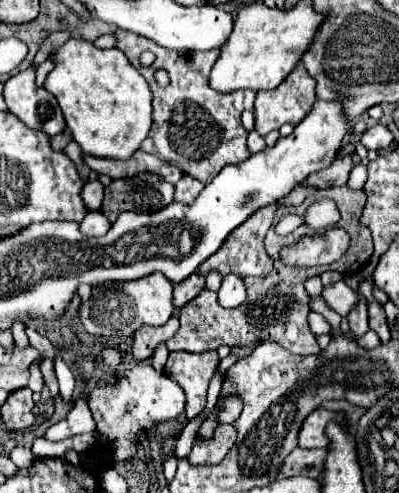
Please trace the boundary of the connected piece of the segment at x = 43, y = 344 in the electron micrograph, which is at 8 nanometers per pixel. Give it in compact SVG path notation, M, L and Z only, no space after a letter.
M27 324L25 326L25 332L29 339L30 345L36 348L42 359L54 359L55 357L55 350L50 343L50 341L40 335L31 325Z

